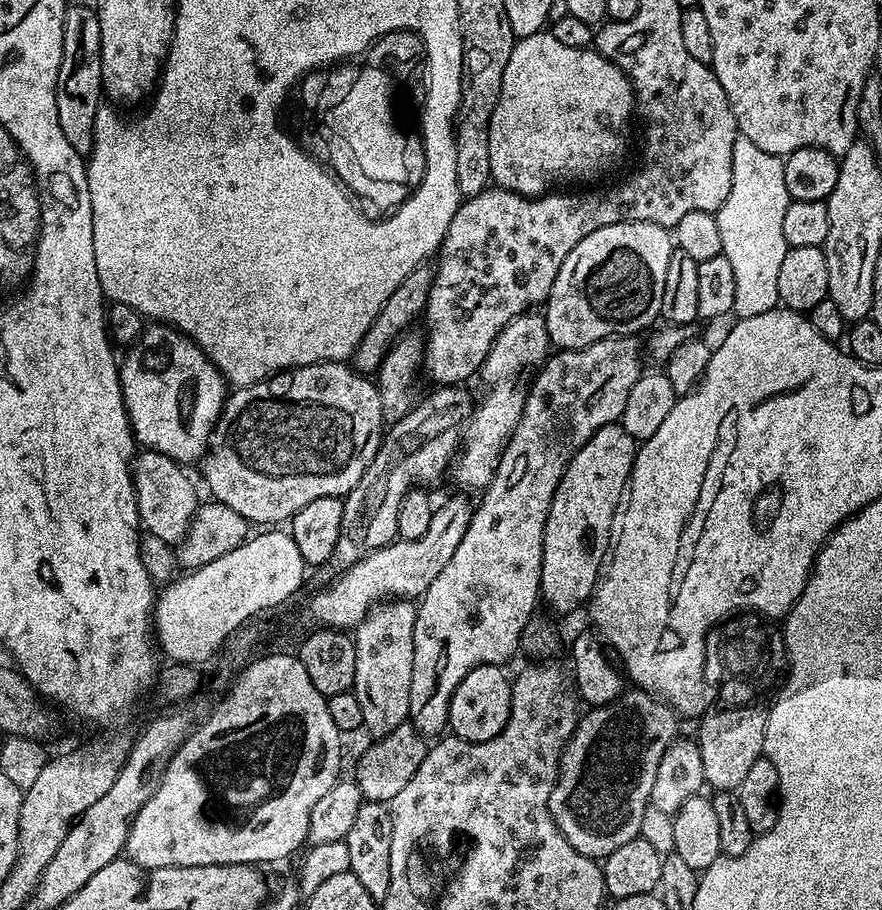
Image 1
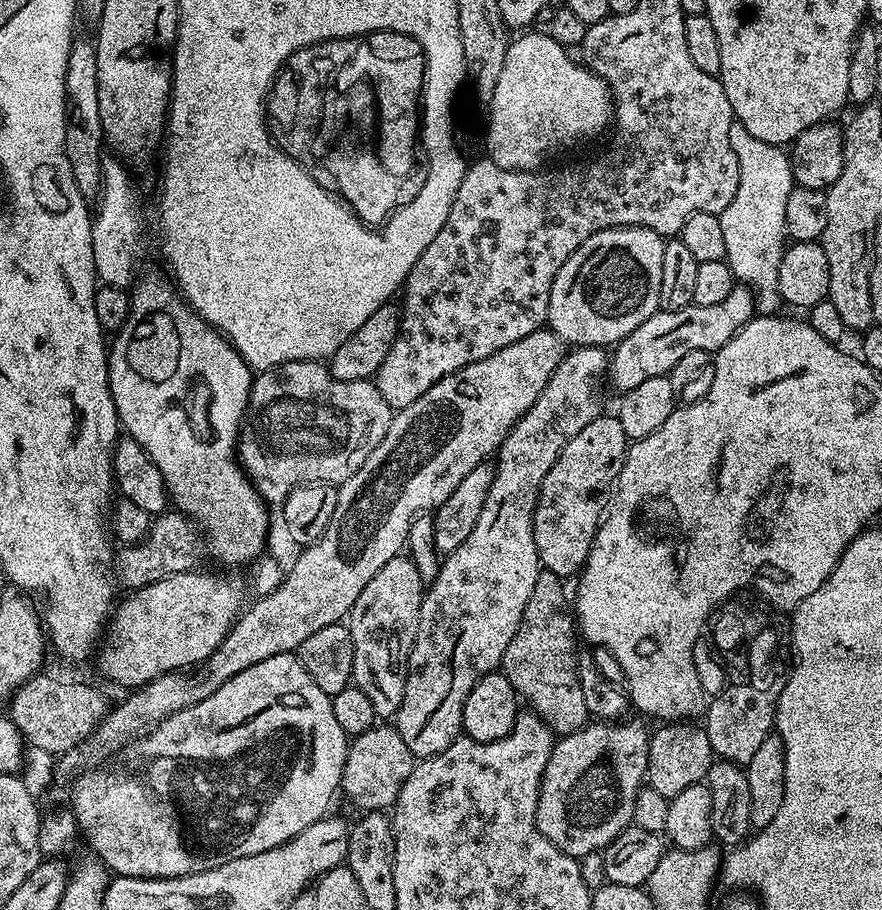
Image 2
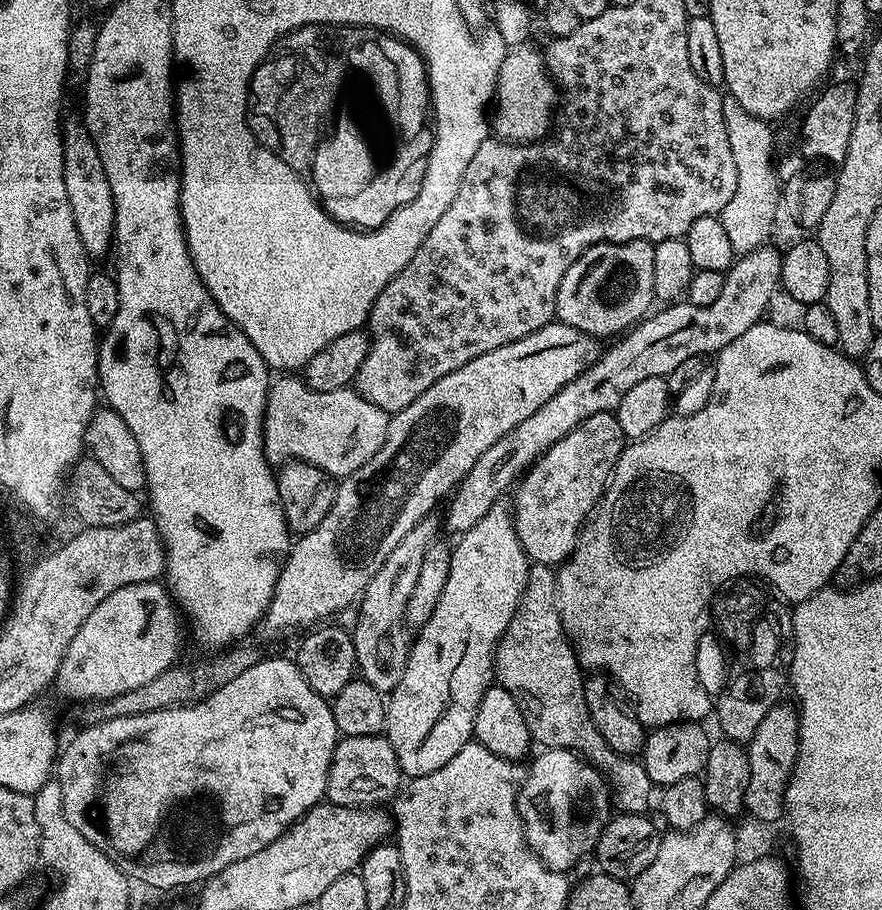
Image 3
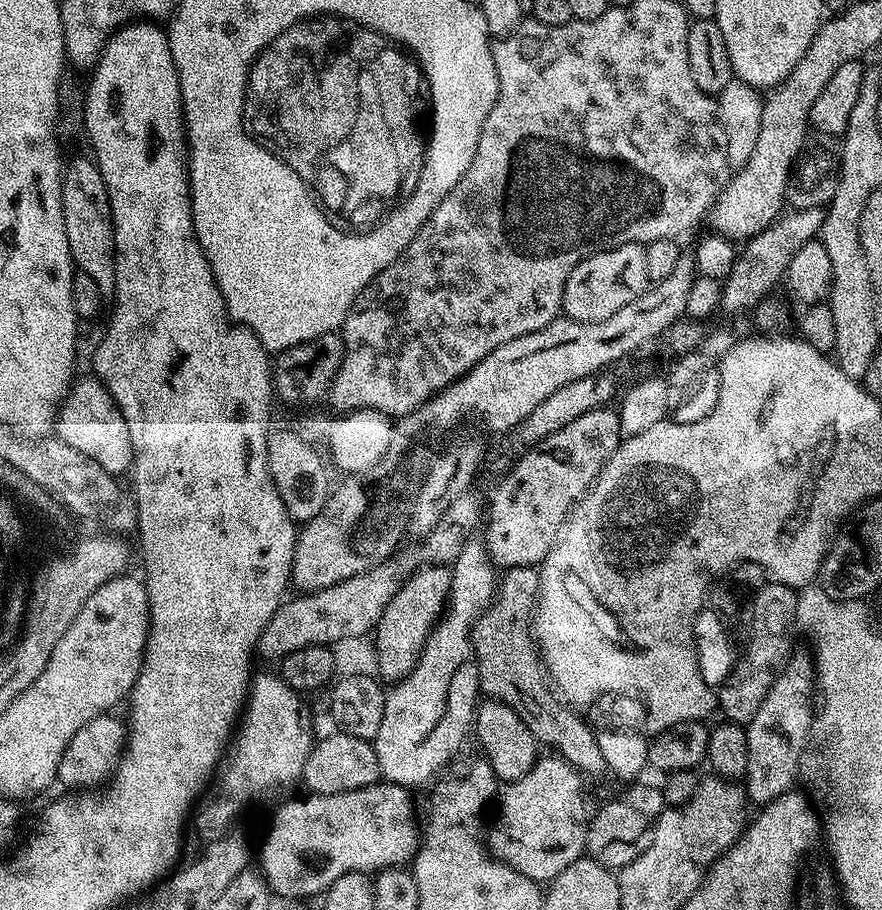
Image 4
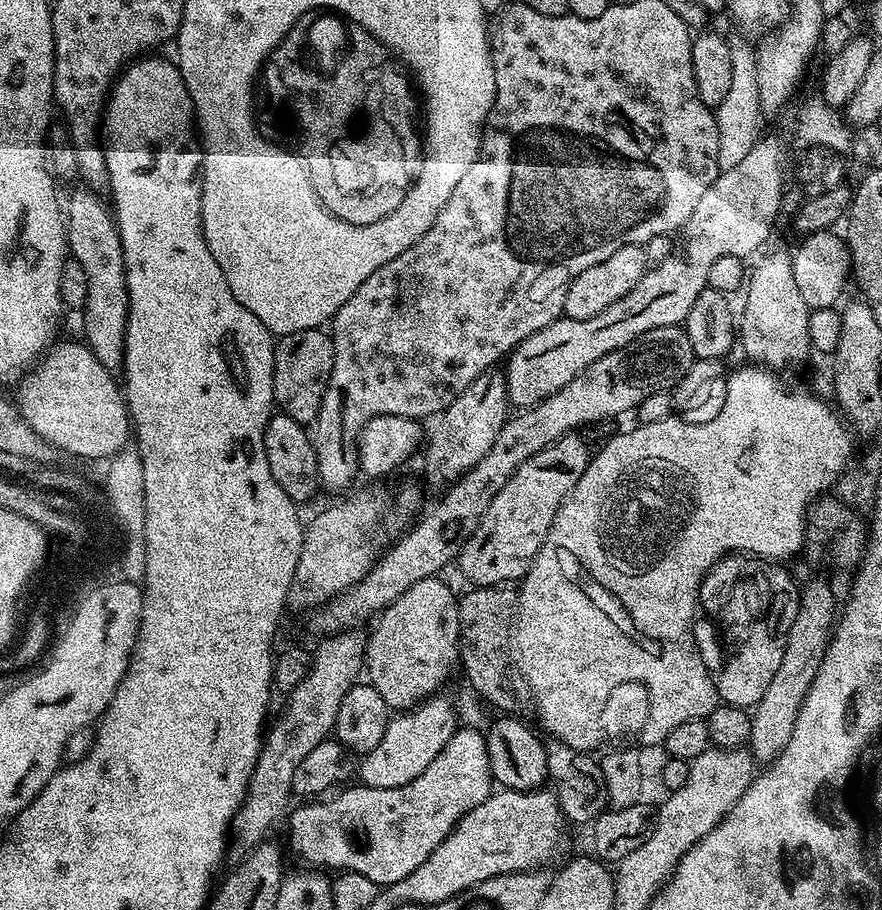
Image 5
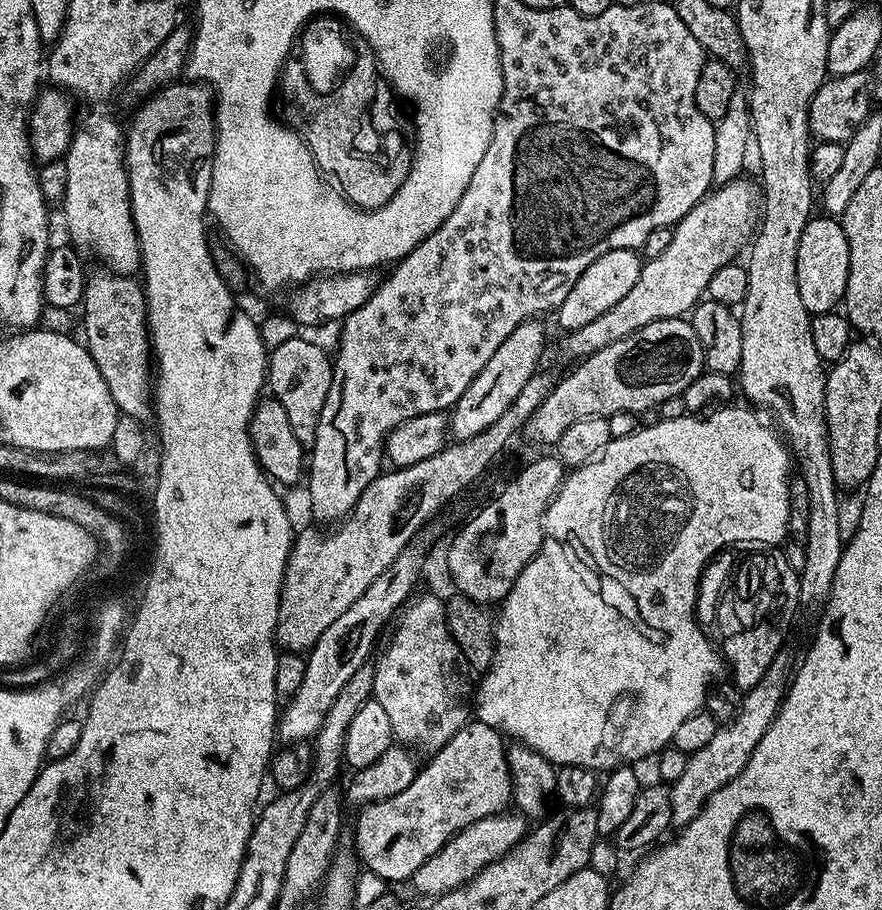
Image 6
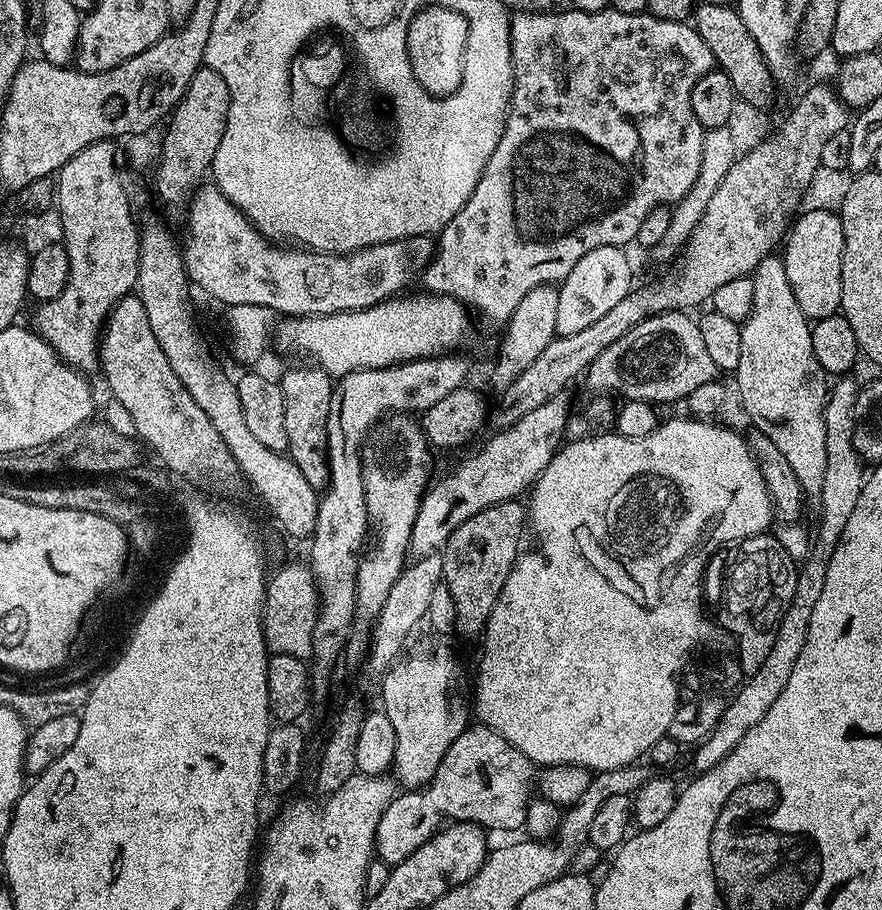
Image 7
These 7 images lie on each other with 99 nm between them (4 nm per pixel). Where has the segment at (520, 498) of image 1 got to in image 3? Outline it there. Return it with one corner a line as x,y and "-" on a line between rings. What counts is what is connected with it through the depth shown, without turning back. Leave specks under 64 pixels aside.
501,502
490,506
490,514
485,514
483,518
478,518
475,526
468,532
463,533
457,540
460,541
454,544
452,548
450,578
446,578
446,586
442,586
442,598
438,598
438,606
434,606
430,618
426,618
426,622
419,625
417,632
420,633
417,636
415,633
408,650
406,670
402,674
398,686
394,686
394,690
386,700
388,705
388,717
384,723
386,735
390,746
394,746
394,754
400,763
401,773
408,778
430,774
434,770
438,770
438,766
446,766
446,762
450,762
450,758
454,758
454,754
458,754
458,750
462,750
462,746
466,746
473,739
474,718
478,714
478,702
482,702
482,694
486,694
486,690
493,687
494,684
496,643
502,638
506,626
510,626
510,618
514,618
514,610
518,606
521,594
524,593
526,578
528,577
530,561
527,554
522,550
522,542
518,542
518,534
512,521
512,510
507,503

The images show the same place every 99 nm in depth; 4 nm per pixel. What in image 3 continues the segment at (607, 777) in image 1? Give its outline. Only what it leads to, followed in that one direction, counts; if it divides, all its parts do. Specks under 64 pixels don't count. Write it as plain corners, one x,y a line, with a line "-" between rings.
546,748
541,756
526,768
524,785
516,799
516,809
524,823
524,836
528,846
537,853
543,864
556,871
567,873
584,856
584,851
595,849
602,830
607,826
614,812
614,800
610,795
610,785
594,765
589,764
583,756
577,756
570,750

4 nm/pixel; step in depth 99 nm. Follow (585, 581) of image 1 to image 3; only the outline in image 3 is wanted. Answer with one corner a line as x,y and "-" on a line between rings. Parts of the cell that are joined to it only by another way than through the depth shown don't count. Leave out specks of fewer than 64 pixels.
611,412
586,418
566,438
554,442
536,459
515,485
512,521
529,561
559,566
572,555
580,530
604,495
616,459
623,454
626,437

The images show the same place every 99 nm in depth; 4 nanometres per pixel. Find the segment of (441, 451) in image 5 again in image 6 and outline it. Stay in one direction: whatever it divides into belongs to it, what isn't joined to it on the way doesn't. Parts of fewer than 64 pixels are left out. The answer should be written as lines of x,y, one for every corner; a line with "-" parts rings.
533,318
519,324
510,333
510,338
506,338
506,342
502,342
502,346
494,350
490,362
486,362
486,366
478,370
478,378
474,378
470,386
466,386
466,394
462,394
462,398
458,398
458,402
450,409
450,432
456,440
474,438
488,426
494,426
494,422
498,422
498,418
502,418
502,414
510,410
522,386
526,386
526,382
537,375
536,366
544,352
544,322
543,319

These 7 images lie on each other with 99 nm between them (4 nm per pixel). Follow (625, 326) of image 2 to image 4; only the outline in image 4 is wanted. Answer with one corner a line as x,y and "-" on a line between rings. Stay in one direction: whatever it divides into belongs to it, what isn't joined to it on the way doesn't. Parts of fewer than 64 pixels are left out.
623,244
605,252
587,256
566,278
562,312
567,319
586,322
602,322
610,314
618,314
622,306
630,306
650,286
646,274
646,250
643,244

